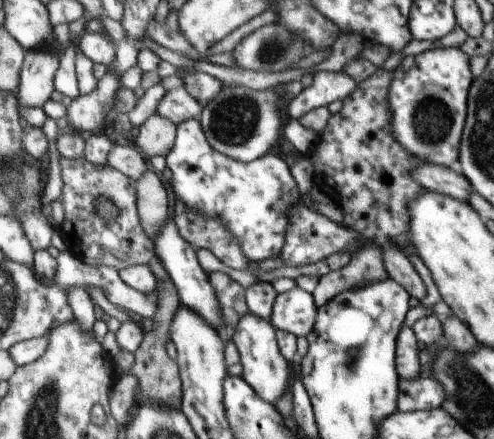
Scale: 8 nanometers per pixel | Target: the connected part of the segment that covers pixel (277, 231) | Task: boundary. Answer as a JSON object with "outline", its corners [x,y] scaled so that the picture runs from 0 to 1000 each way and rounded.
{"outline":[[[385,269],[358,282],[352,333],[338,353],[338,378],[350,399],[340,421],[352,435],[354,451],[417,497],[441,497],[445,506],[457,506],[457,515],[466,515],[466,533],[482,542],[508,595],[532,597],[569,579],[577,560],[579,524],[585,519],[587,478],[595,478],[609,460],[609,426],[593,403],[591,383],[579,369],[577,355],[559,346],[536,351],[518,367],[482,369],[480,362],[462,360],[431,342],[413,312],[407,278]]]}

